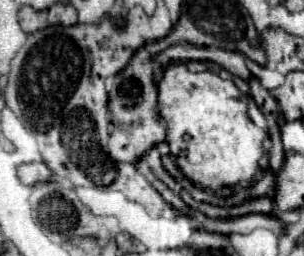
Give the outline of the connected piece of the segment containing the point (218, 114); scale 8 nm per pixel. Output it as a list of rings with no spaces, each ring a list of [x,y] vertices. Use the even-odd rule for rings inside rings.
[[[179,63],[167,67],[159,81],[159,115],[169,131],[171,155],[185,177],[203,189],[235,187],[239,181],[253,181],[259,173],[259,159],[265,153],[265,131],[249,119],[247,109],[247,97],[235,83],[211,71],[191,73]],[[185,133],[191,135],[189,141],[183,139]]]

